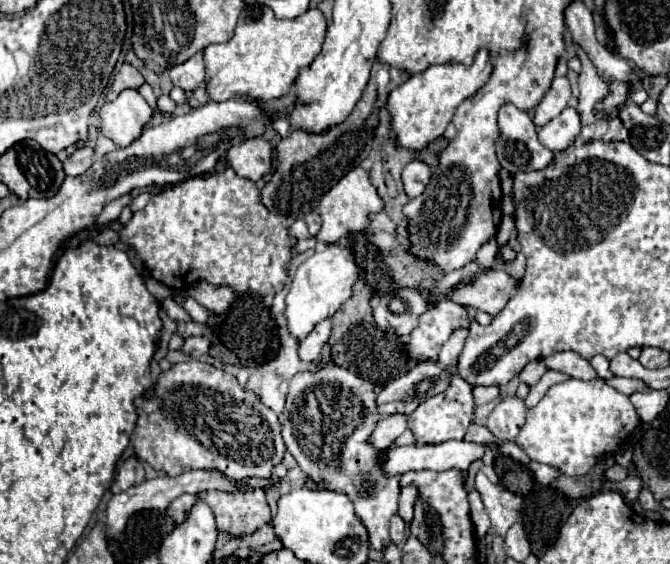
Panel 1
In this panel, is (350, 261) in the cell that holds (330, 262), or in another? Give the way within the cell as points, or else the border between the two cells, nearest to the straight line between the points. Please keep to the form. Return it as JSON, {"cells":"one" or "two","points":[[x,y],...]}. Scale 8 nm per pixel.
{"cells":"one","points":[[341,264]]}

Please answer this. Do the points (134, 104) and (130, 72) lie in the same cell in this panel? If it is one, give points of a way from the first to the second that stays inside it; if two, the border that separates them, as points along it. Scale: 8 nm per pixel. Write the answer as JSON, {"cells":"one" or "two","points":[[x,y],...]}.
{"cells":"two","points":[[105,101],[114,101],[119,96],[119,93],[122,93],[123,91],[125,91],[125,89],[137,90]]}

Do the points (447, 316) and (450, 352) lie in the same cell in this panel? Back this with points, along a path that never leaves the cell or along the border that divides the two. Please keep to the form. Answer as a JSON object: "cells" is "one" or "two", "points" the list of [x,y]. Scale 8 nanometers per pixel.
{"cells":"two","points":[[438,360],[438,356],[440,350],[442,349],[442,346],[449,340],[449,337],[453,334],[453,331],[457,330],[459,327],[470,326]]}

